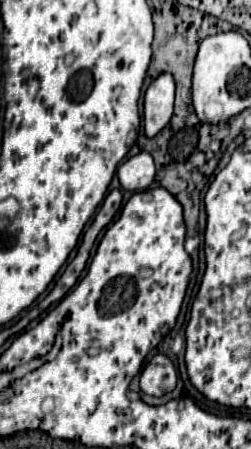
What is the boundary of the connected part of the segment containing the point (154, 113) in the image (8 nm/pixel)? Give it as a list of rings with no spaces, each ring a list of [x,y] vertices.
[[[159,74],[145,92],[143,102],[143,128],[149,138],[159,134],[173,116],[175,82],[171,74]]]

